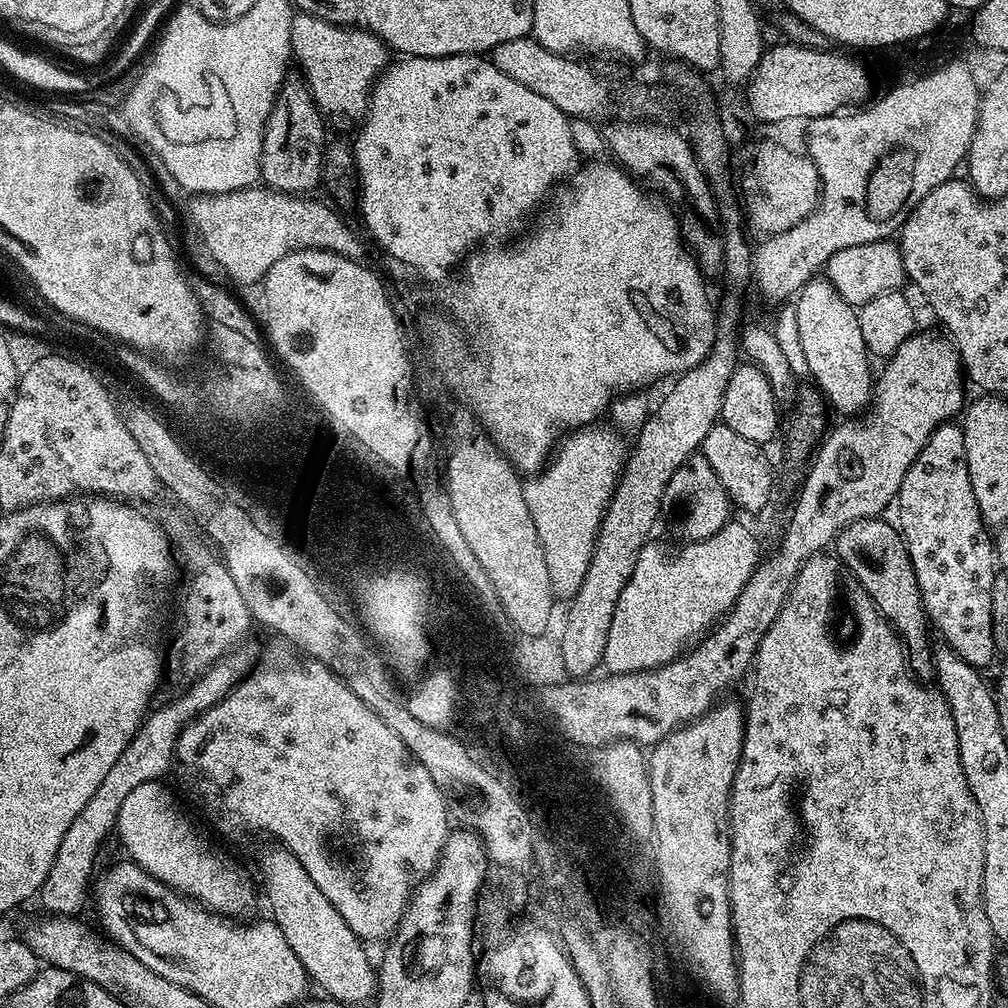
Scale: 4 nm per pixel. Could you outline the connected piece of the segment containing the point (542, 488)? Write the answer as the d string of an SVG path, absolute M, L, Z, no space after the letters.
M588 426L565 435L568 437L557 450L556 457L554 452L543 471L524 484L526 506L534 518L546 558L546 574L556 598L572 598L582 586L596 549L600 523L626 465L623 438L608 428L596 427Z

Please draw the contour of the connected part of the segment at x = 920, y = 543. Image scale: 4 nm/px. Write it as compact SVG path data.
M945 422L932 432L926 446L903 476L902 486L896 499L897 506L900 516L898 526L917 578L925 615L933 625L936 624L946 638L945 643L966 663L981 670L985 669L994 658L994 644L996 644L993 614L991 614L996 553L989 529L984 527L981 512L978 510L973 487L970 486L965 436L961 425Z

